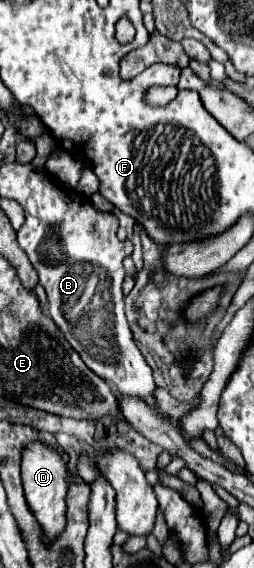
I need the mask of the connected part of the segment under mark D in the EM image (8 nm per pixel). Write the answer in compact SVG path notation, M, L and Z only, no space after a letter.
M34 440L30 444L24 446L22 450L22 460L20 460L20 468L22 468L22 488L24 488L24 498L28 502L30 512L34 514L36 522L42 528L42 540L44 544L54 542L66 528L66 492L68 486L72 482L76 482L76 478L66 470L66 464L62 460L62 456L56 452L56 448Z

